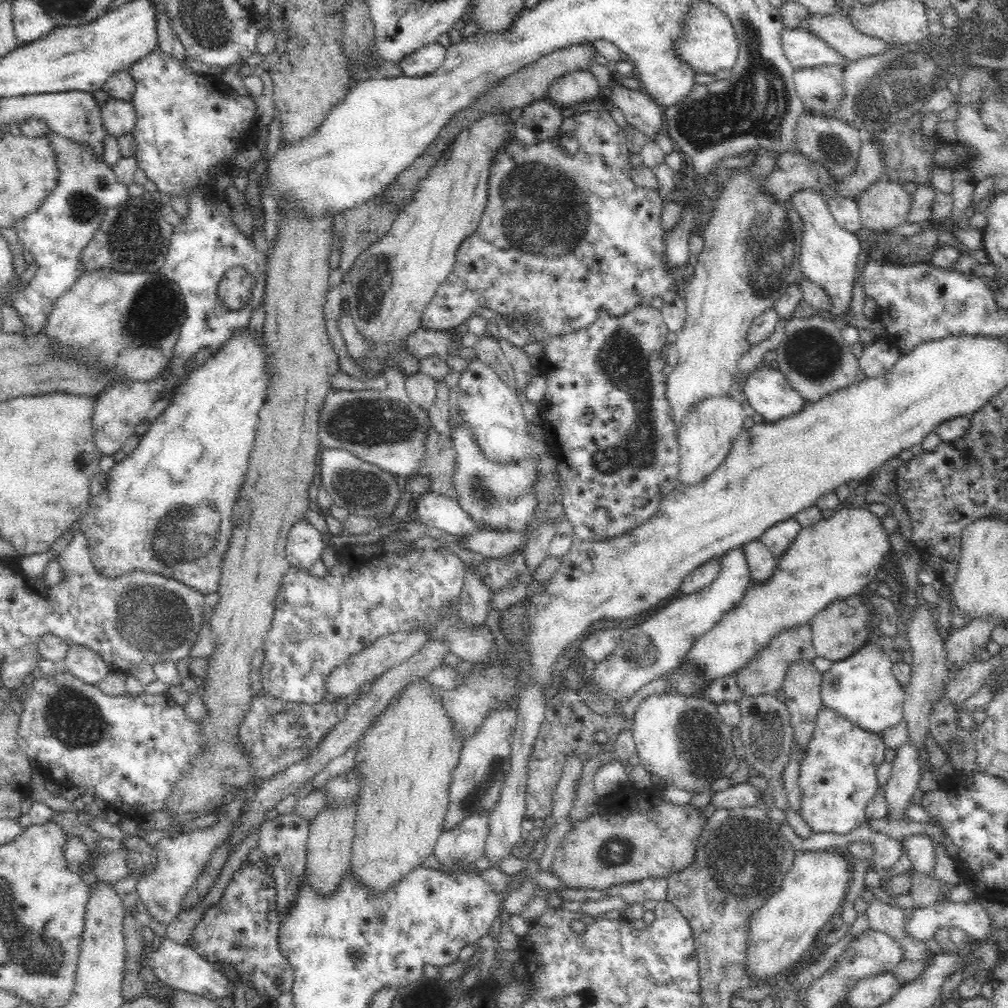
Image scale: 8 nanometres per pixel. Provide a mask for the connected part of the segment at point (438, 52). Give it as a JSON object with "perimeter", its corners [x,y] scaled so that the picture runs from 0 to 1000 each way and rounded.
{"perimeter":[[[433,41],[416,48],[411,54],[397,60],[397,66],[403,75],[421,75],[438,65],[443,49]]]}

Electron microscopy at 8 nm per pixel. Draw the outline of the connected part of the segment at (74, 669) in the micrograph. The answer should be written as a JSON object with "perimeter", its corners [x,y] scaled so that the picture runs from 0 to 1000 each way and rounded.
{"perimeter":[[[73,638],[66,641],[66,650],[60,660],[79,675],[92,680],[101,677],[112,666],[96,647]]]}

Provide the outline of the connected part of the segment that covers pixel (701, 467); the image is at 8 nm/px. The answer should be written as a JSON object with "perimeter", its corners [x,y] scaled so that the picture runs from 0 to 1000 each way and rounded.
{"perimeter":[[[727,391],[716,393],[702,393],[690,398],[687,405],[683,405],[675,417],[672,427],[673,440],[675,443],[675,469],[676,480],[690,480],[708,468],[712,461],[719,455],[726,439],[736,429],[737,419],[741,415],[736,401],[729,397]]]}

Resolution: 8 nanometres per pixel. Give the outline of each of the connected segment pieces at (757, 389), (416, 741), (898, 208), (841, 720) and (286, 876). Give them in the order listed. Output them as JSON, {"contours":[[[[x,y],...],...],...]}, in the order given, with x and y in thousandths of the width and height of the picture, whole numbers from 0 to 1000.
{"contours":[[[[758,357],[738,374],[737,382],[738,393],[754,418],[788,412],[800,399],[773,365],[766,365]]],[[[415,673],[415,675],[411,675],[407,681],[401,681],[399,686],[391,691],[391,694],[388,694],[380,706],[370,714],[368,720],[362,724],[360,731],[356,733],[354,737],[355,744],[352,748],[351,758],[353,758],[355,765],[361,770],[361,779],[360,786],[357,786],[357,794],[353,802],[351,831],[349,833],[349,851],[347,851],[348,857],[345,869],[349,877],[355,878],[357,882],[361,882],[361,884],[365,886],[369,886],[371,890],[383,890],[400,875],[405,867],[408,867],[411,862],[419,859],[421,852],[425,851],[427,847],[430,847],[434,832],[441,823],[439,817],[445,795],[444,779],[447,766],[453,757],[458,734],[453,736],[453,734],[449,732],[447,728],[447,718],[441,711],[441,707],[436,699],[436,694],[430,687],[432,687],[432,681],[425,678],[425,675],[421,673]]],[[[881,179],[866,181],[851,193],[854,221],[860,228],[880,230],[898,220],[904,193],[895,184]]],[[[823,702],[813,705],[792,772],[796,786],[793,808],[808,826],[840,828],[860,815],[857,801],[871,786],[869,764],[877,754],[878,741],[874,727],[863,726]]],[[[278,808],[267,813],[258,821],[256,829],[256,842],[268,855],[271,861],[271,871],[274,879],[273,904],[277,915],[288,909],[292,895],[297,891],[303,875],[304,837],[307,827],[308,815],[290,808]]]]}

